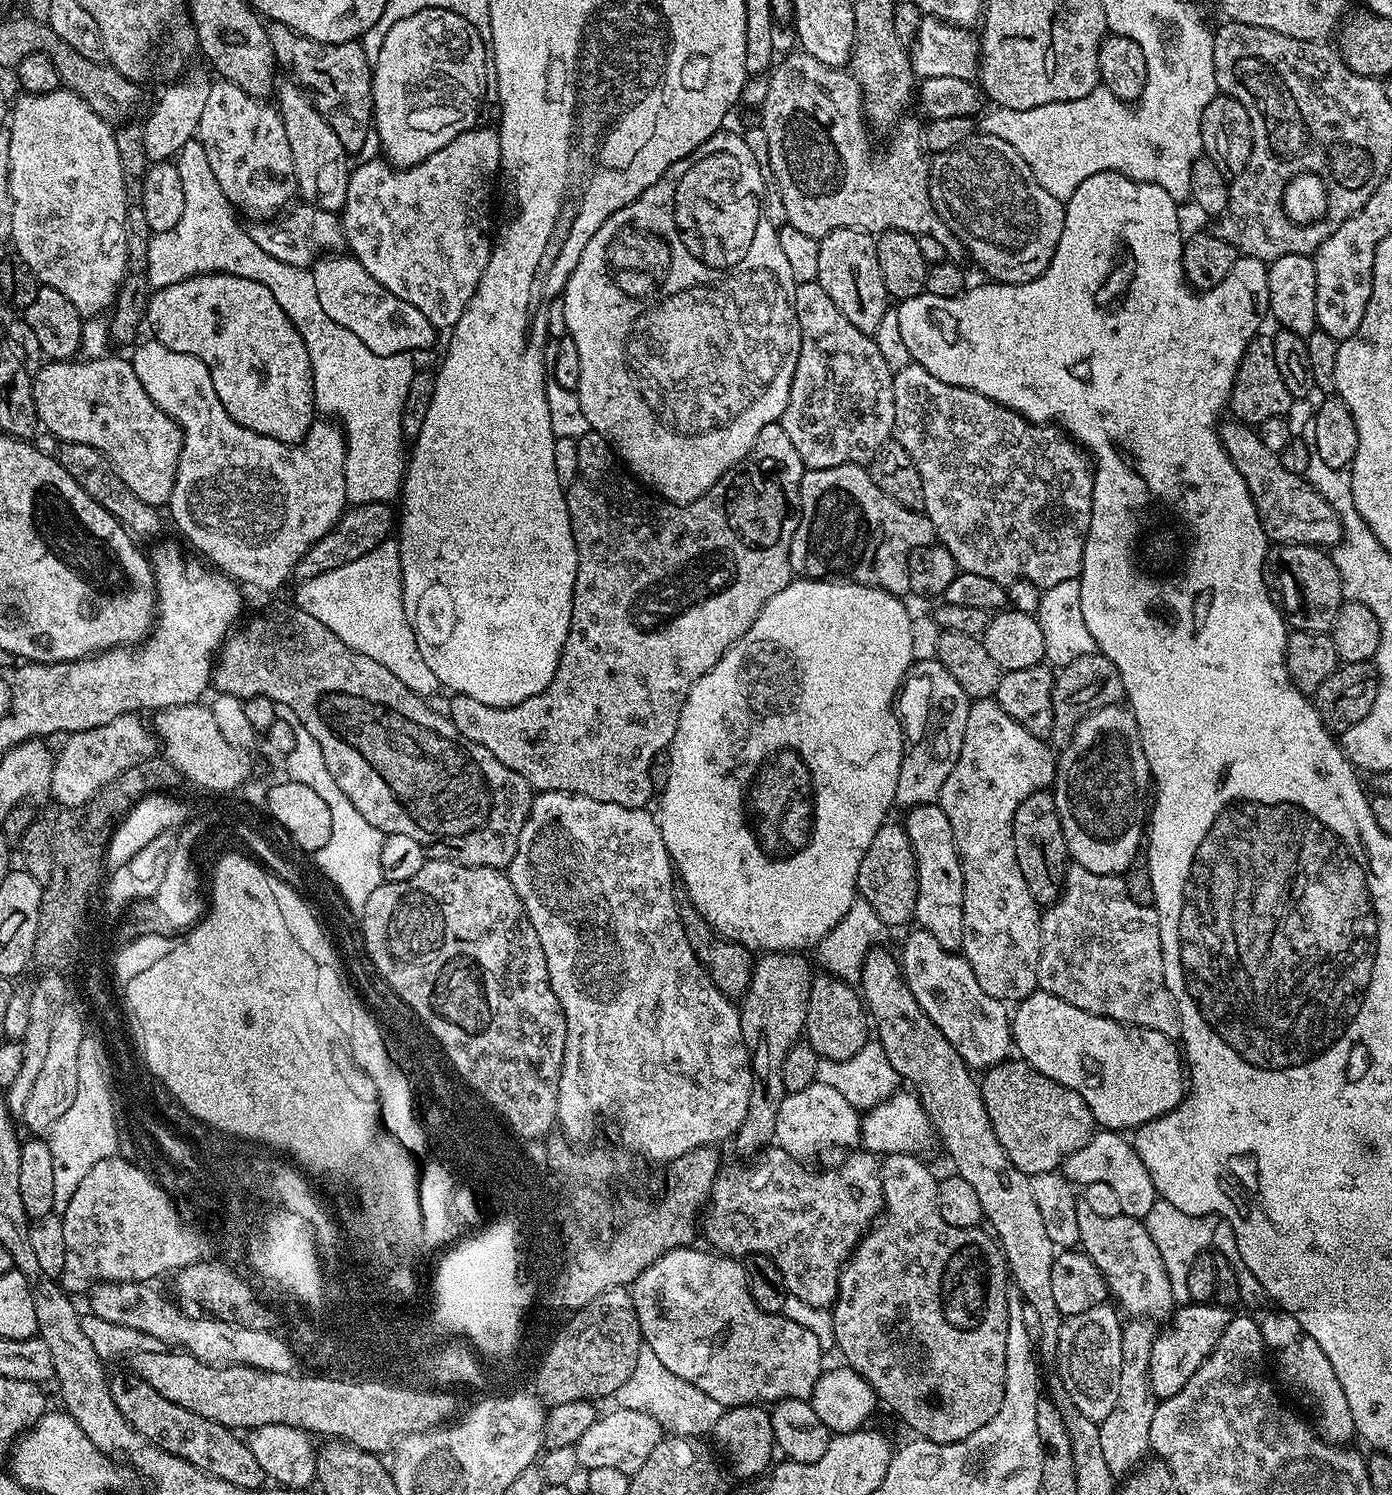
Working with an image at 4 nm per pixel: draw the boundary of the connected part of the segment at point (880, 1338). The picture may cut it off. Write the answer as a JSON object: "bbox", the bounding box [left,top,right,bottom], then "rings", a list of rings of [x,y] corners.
{"bbox":[830,1152,1010,1444],"rings":[[[889,1152],[883,1157],[880,1177],[884,1179],[884,1207],[882,1215],[878,1222],[873,1223],[868,1231],[860,1237],[859,1244],[852,1251],[852,1257],[844,1263],[843,1270],[840,1271],[840,1281],[836,1287],[836,1300],[830,1309],[832,1313],[832,1321],[834,1322],[834,1338],[836,1339],[835,1347],[840,1348],[840,1352],[844,1355],[843,1363],[847,1367],[853,1368],[862,1378],[866,1378],[866,1382],[870,1382],[870,1386],[876,1391],[877,1401],[889,1404],[910,1427],[913,1428],[915,1435],[922,1440],[929,1440],[935,1444],[953,1444],[954,1442],[962,1442],[966,1438],[970,1438],[970,1434],[974,1434],[974,1430],[982,1430],[982,1426],[986,1426],[986,1422],[990,1422],[990,1418],[994,1418],[994,1414],[998,1414],[998,1410],[1002,1406],[1002,1398],[1004,1397],[1004,1387],[1006,1386],[1006,1326],[1008,1325],[1008,1294],[1010,1291],[1010,1273],[1008,1270],[1008,1261],[1004,1259],[1004,1253],[997,1241],[983,1227],[978,1228],[959,1228],[958,1226],[950,1226],[950,1222],[946,1222],[940,1213],[938,1206],[938,1176],[935,1176],[926,1165],[920,1161],[919,1155],[910,1152]]]}

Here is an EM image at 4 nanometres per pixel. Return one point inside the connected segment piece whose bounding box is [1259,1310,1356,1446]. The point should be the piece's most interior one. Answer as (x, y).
(1302, 1365)

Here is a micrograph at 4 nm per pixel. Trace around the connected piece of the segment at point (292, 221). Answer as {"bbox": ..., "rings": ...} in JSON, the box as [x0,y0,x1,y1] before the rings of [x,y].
{"bbox":[250,202,346,269],"rings":[[[300,202],[289,207],[283,214],[253,224],[256,225],[251,225],[250,228],[252,240],[258,242],[258,246],[270,254],[270,258],[278,258],[278,262],[299,268],[311,269],[325,254],[339,253],[346,244],[343,231],[338,227],[337,213],[327,212],[313,204]]]}

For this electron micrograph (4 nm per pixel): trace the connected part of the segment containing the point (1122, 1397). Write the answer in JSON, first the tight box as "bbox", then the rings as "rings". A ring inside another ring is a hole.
{"bbox":[1099,1318,1158,1478],"rings":[[[1143,1318],[1129,1319],[1122,1330],[1122,1382],[1118,1386],[1118,1402],[1114,1402],[1114,1410],[1099,1421],[1102,1454],[1106,1458],[1106,1466],[1110,1466],[1113,1476],[1117,1478],[1127,1477],[1139,1468],[1150,1452],[1150,1422],[1158,1401],[1152,1394],[1148,1371],[1152,1343],[1157,1335],[1157,1325]]]}

